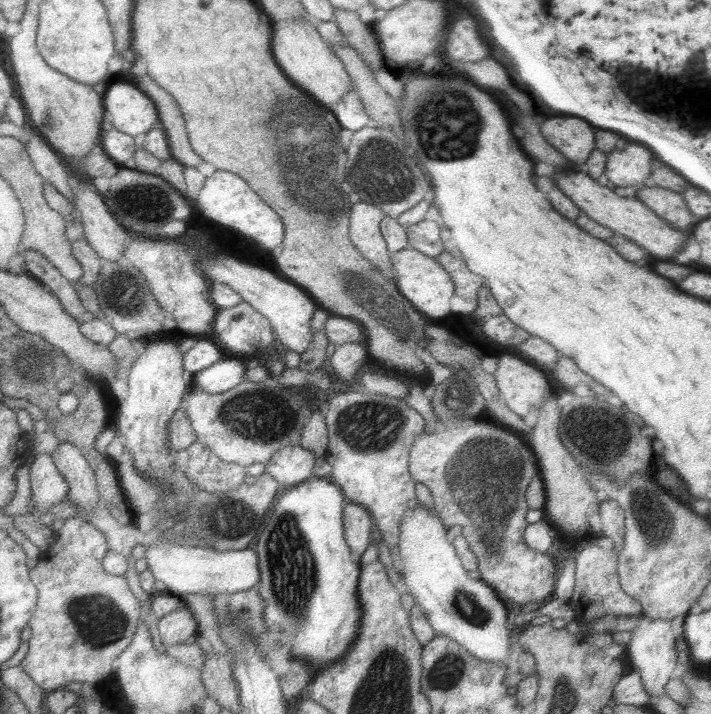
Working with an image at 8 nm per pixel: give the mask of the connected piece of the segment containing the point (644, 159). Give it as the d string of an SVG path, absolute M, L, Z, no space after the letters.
M627 144L625 148L619 146L615 152L607 156L605 176L615 186L635 186L643 184L651 172L651 158L653 152L639 144Z

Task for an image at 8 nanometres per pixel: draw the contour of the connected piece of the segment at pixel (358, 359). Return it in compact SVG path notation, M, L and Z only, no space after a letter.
M355 342L335 346L335 352L329 362L331 362L335 374L339 376L339 382L353 386L353 378L357 378L357 374L361 370L365 370L365 364L367 364L365 350L367 348L363 344L355 344Z

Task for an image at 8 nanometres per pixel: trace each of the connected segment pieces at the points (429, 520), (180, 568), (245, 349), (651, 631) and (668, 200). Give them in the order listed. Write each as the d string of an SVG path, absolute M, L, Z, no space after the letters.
M417 506L417 508L411 508L409 512L405 512L405 516L401 518L401 532L399 532L395 564L397 564L397 570L401 572L401 578L405 580L407 594L411 594L415 604L419 604L419 608L425 612L423 616L427 618L435 636L445 636L445 638L453 640L469 656L475 656L477 660L497 664L497 666L507 666L507 658L509 658L509 650L511 650L511 644L509 644L511 626L507 626L507 622L509 622L507 602L503 602L487 582L473 580L467 576L467 570L461 564L461 558L457 556L453 544L449 544L445 540L445 534L447 534L447 526L441 522L441 518L437 516L435 510L425 510L421 506Z
M167 542L167 548L147 548L143 560L153 578L163 582L163 586L173 596L181 598L201 598L205 594L235 594L241 590L251 590L259 582L259 560L253 550L235 550L235 552L217 552L213 548L195 548L195 546L177 546Z
M239 302L233 308L217 310L213 328L223 348L231 352L251 354L259 348L275 344L273 326L247 302Z
M641 616L637 628L631 632L631 640L627 644L627 656L631 666L641 674L643 690L649 698L663 698L665 696L665 684L671 680L671 672L675 668L675 638L671 634L671 622L669 620L647 620Z
M651 186L651 188L641 188L635 198L641 200L649 210L653 210L655 216L659 216L677 230L685 232L691 226L693 218L687 208L687 202L683 200L683 194L671 192L667 188Z

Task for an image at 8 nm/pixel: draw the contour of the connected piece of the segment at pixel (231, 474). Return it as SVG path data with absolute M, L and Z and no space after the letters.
M195 442L187 448L187 464L181 470L181 478L187 478L195 484L195 488L203 488L205 492L231 492L243 486L243 478L247 476L247 468L239 464L229 464L215 456L207 446Z

